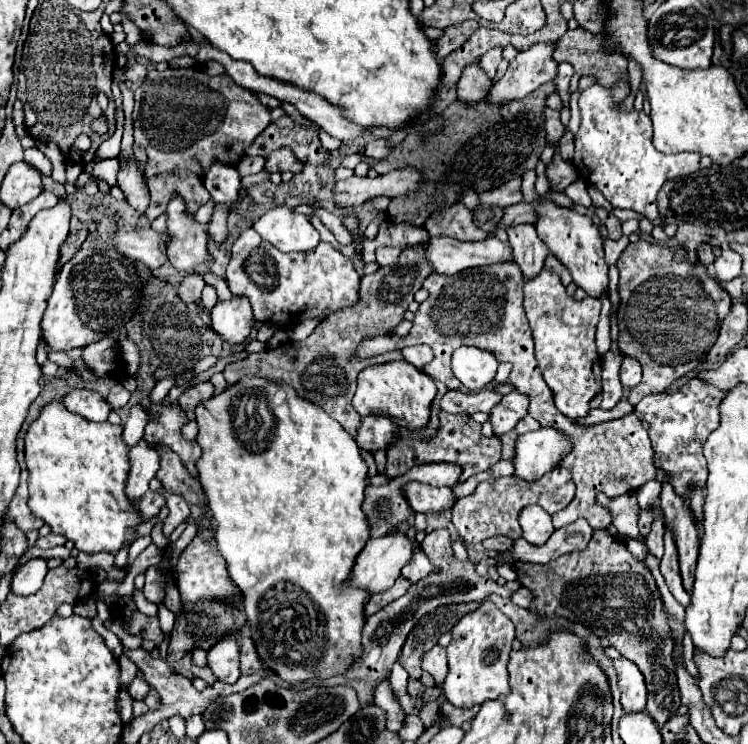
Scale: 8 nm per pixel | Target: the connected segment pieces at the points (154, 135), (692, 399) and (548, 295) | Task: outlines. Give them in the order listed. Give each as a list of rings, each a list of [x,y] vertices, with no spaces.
[[[152,68],[134,94],[134,142],[146,150],[146,178],[180,168],[204,178],[214,162],[238,166],[246,148],[270,124],[270,110],[228,74],[208,76],[194,68],[164,72]]]
[[[694,378],[694,380],[688,380],[674,394],[650,394],[634,406],[634,414],[640,420],[650,422],[648,434],[654,448],[654,464],[668,472],[670,484],[680,496],[686,496],[690,484],[696,484],[702,488],[706,484],[708,470],[706,470],[706,458],[702,454],[702,446],[708,434],[720,422],[718,406],[722,398],[724,398],[722,390],[708,386],[706,382],[696,382]]]
[[[544,268],[538,276],[524,282],[524,310],[534,336],[538,368],[554,394],[556,408],[568,418],[586,416],[590,410],[588,402],[602,390],[600,356],[594,344],[600,300],[586,298],[582,302],[574,302],[568,298],[560,276]]]

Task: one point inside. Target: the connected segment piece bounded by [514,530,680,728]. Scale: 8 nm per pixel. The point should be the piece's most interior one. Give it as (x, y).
(606, 589)

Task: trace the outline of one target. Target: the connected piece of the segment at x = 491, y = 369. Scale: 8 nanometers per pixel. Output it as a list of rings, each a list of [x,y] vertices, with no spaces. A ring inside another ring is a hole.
[[[460,346],[452,354],[454,376],[470,390],[484,390],[496,376],[498,360],[490,350],[478,350],[476,346]]]

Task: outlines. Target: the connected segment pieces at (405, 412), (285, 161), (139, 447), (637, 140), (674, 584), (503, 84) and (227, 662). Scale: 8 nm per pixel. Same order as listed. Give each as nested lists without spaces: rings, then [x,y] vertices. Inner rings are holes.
[[[406,360],[386,362],[378,366],[368,366],[358,374],[358,388],[352,398],[352,406],[358,414],[388,414],[400,426],[416,430],[428,424],[430,418],[430,404],[436,396],[434,380],[428,374],[422,374],[420,368],[412,366]]]
[[[276,150],[276,152],[272,152],[270,156],[266,156],[266,170],[270,170],[272,174],[274,172],[284,172],[284,166],[288,168],[288,166],[294,166],[294,168],[302,168],[302,164],[296,160],[296,158],[292,158],[292,152],[290,150]]]
[[[140,440],[132,450],[130,450],[130,472],[126,480],[126,496],[132,502],[138,502],[142,494],[148,490],[148,482],[154,478],[158,470],[158,454],[148,442]]]
[[[618,82],[612,90],[594,84],[580,94],[578,106],[582,112],[582,122],[574,136],[576,152],[572,162],[580,178],[596,186],[606,196],[606,200],[612,202],[614,208],[630,208],[646,214],[648,220],[656,220],[658,190],[666,180],[698,172],[700,154],[680,152],[666,156],[658,152],[652,144],[652,122],[648,114],[638,110],[622,114],[612,108],[614,102],[624,98],[624,92],[626,92],[624,82]]]
[[[666,530],[666,536],[664,536],[664,542],[666,542],[666,552],[662,556],[662,562],[660,562],[660,570],[666,578],[666,584],[672,592],[672,596],[676,598],[682,606],[688,606],[690,604],[690,594],[684,590],[682,586],[682,578],[680,578],[680,566],[678,566],[678,550],[676,550],[676,544],[674,544],[674,538],[672,534]]]
[[[534,44],[530,50],[518,52],[506,74],[492,84],[486,102],[502,106],[502,102],[520,100],[538,86],[552,82],[558,74],[558,62],[552,58],[556,44]]]
[[[226,634],[208,650],[208,666],[222,682],[236,682],[240,676],[240,634]]]

